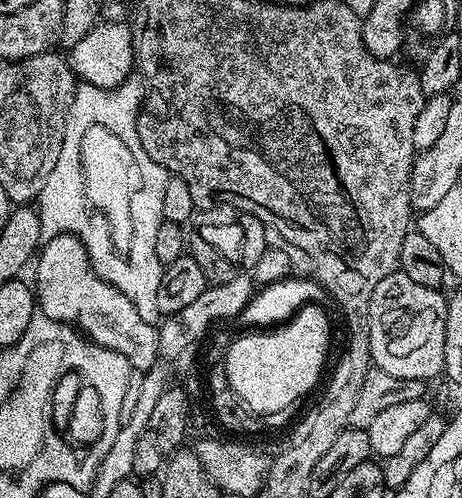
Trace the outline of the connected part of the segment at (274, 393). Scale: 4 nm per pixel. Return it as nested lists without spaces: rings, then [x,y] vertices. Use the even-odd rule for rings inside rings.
[[[305,305],[275,329],[264,329],[231,340],[232,360],[225,361],[229,385],[259,416],[279,416],[316,382],[321,382],[320,370],[328,355],[328,315],[320,307]]]

